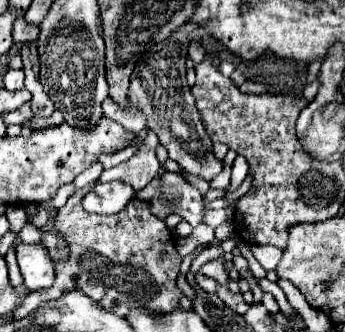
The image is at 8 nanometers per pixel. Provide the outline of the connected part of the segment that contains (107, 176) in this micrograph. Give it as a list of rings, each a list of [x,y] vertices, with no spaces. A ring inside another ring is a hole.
[[[148,130],[144,148],[126,162],[122,162],[110,170],[104,170],[98,180],[100,182],[122,180],[122,182],[134,184],[136,190],[142,190],[160,170],[160,163],[155,153],[156,146],[158,146],[158,136],[152,130]]]

